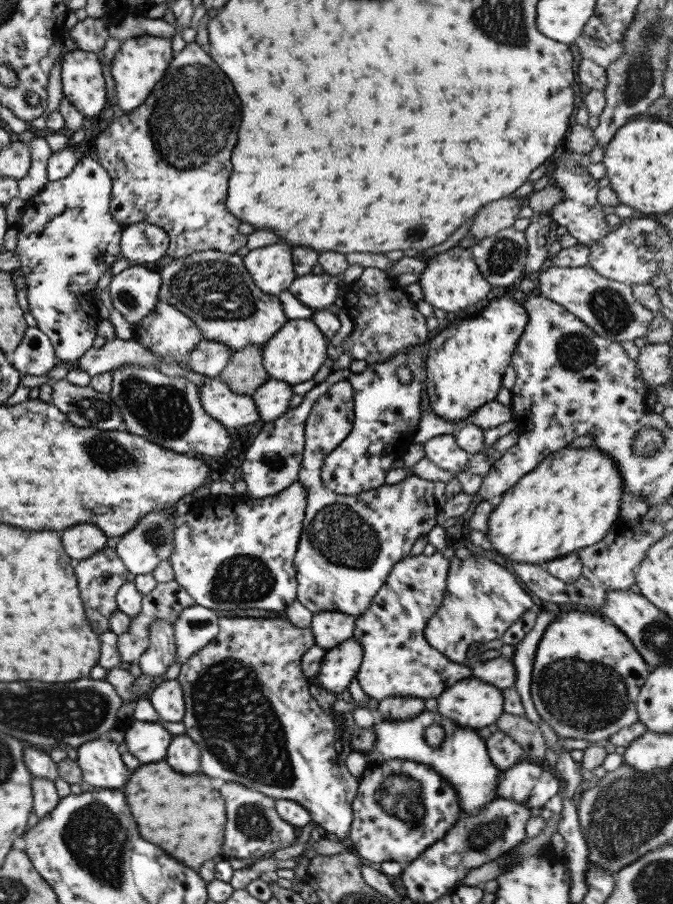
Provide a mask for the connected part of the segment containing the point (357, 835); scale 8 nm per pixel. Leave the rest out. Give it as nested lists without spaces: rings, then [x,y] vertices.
[[[394,758],[380,764],[373,763],[361,775],[352,804],[352,814],[354,819],[349,834],[349,845],[356,849],[359,856],[370,862],[394,860],[405,865],[416,860],[436,841],[442,840],[460,820],[460,801],[456,789],[427,765],[406,758]]]

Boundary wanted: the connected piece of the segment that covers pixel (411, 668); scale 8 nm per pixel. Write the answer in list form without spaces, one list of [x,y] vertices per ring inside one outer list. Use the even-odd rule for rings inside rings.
[[[441,522],[432,528],[426,538],[435,547],[435,553],[432,556],[411,555],[395,562],[393,569],[382,583],[382,588],[378,589],[372,602],[366,607],[365,613],[355,619],[353,637],[362,645],[364,653],[355,677],[369,698],[376,698],[379,702],[389,696],[413,696],[425,700],[426,698],[436,698],[459,680],[473,676],[470,664],[452,662],[439,650],[432,648],[425,639],[423,630],[426,628],[426,623],[441,607],[446,588],[447,570],[451,561],[443,553],[448,548],[449,538]]]

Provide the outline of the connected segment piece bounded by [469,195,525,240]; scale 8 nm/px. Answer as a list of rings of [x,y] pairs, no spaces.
[[[508,195],[490,202],[488,206],[482,206],[469,229],[470,234],[476,240],[482,240],[484,237],[494,236],[500,230],[512,227],[524,203],[524,200]]]

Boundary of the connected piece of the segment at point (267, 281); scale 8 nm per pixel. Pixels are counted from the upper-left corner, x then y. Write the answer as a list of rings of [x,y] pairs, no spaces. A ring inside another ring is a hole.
[[[269,244],[255,248],[243,259],[255,286],[264,294],[280,296],[289,290],[295,278],[295,265],[290,244]]]

